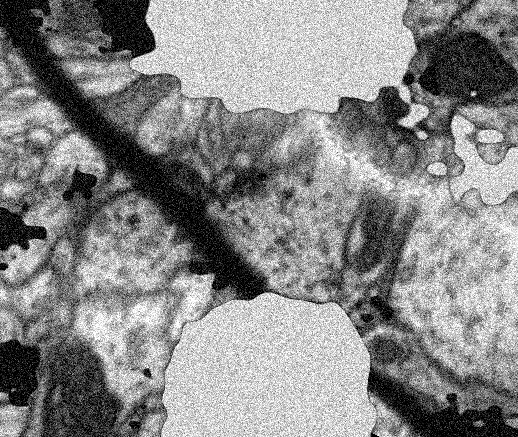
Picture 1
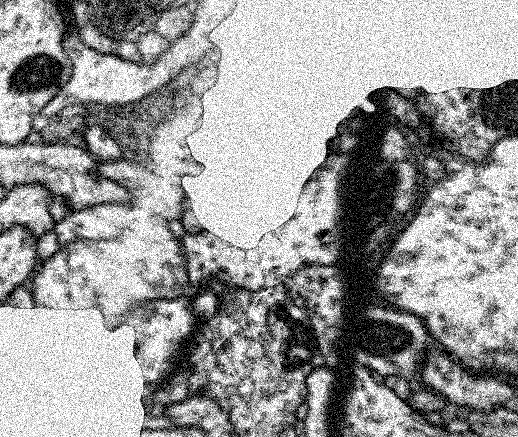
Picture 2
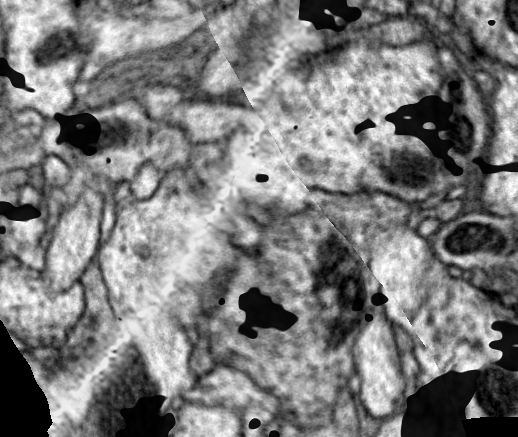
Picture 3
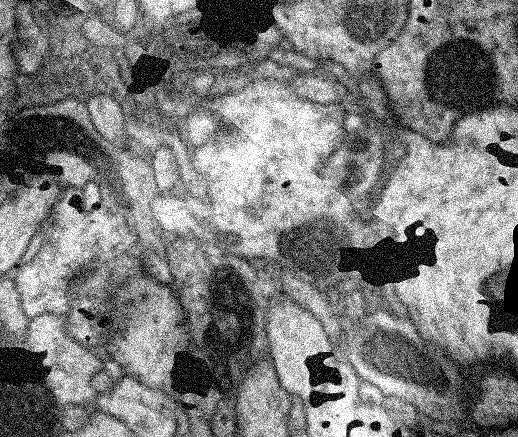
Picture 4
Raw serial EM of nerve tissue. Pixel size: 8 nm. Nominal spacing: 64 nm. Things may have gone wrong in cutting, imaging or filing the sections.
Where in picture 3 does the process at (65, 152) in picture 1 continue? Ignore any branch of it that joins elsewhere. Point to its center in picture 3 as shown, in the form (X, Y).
(84, 178)

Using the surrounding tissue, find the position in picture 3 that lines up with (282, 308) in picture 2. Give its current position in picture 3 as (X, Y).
(331, 269)

